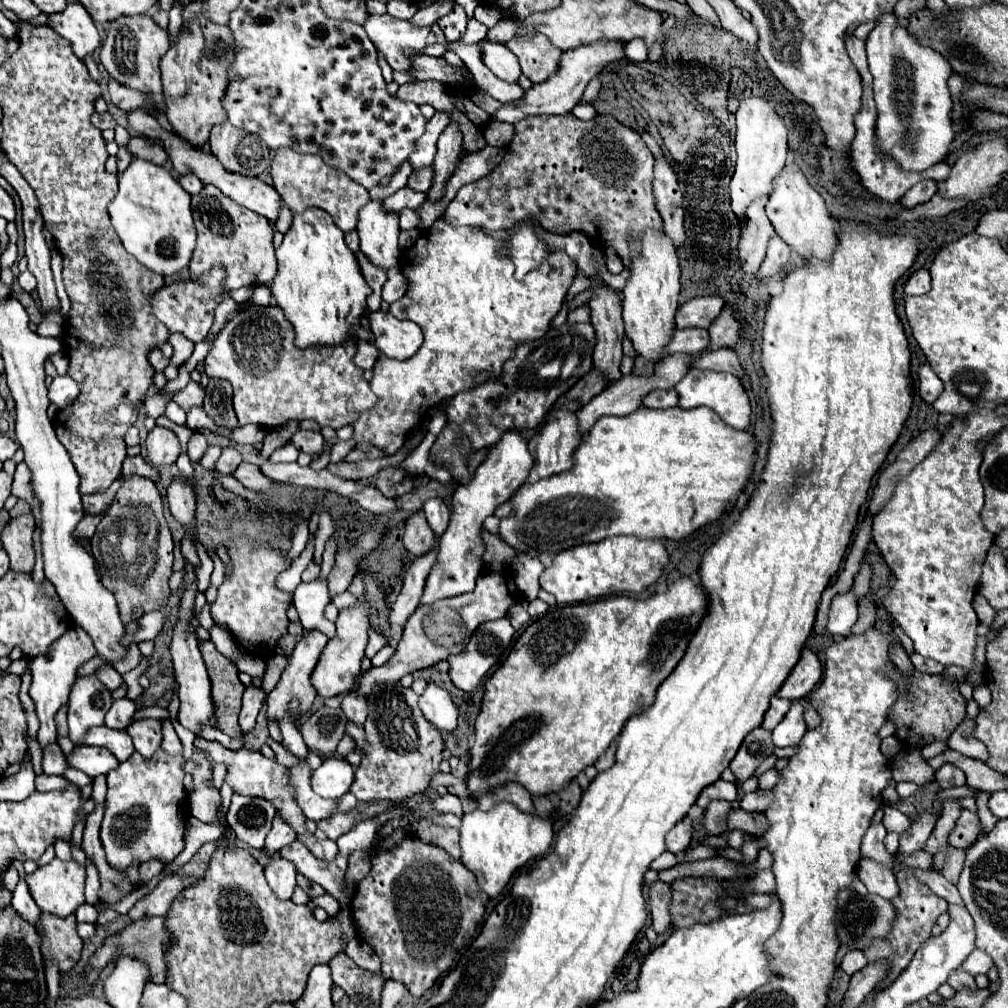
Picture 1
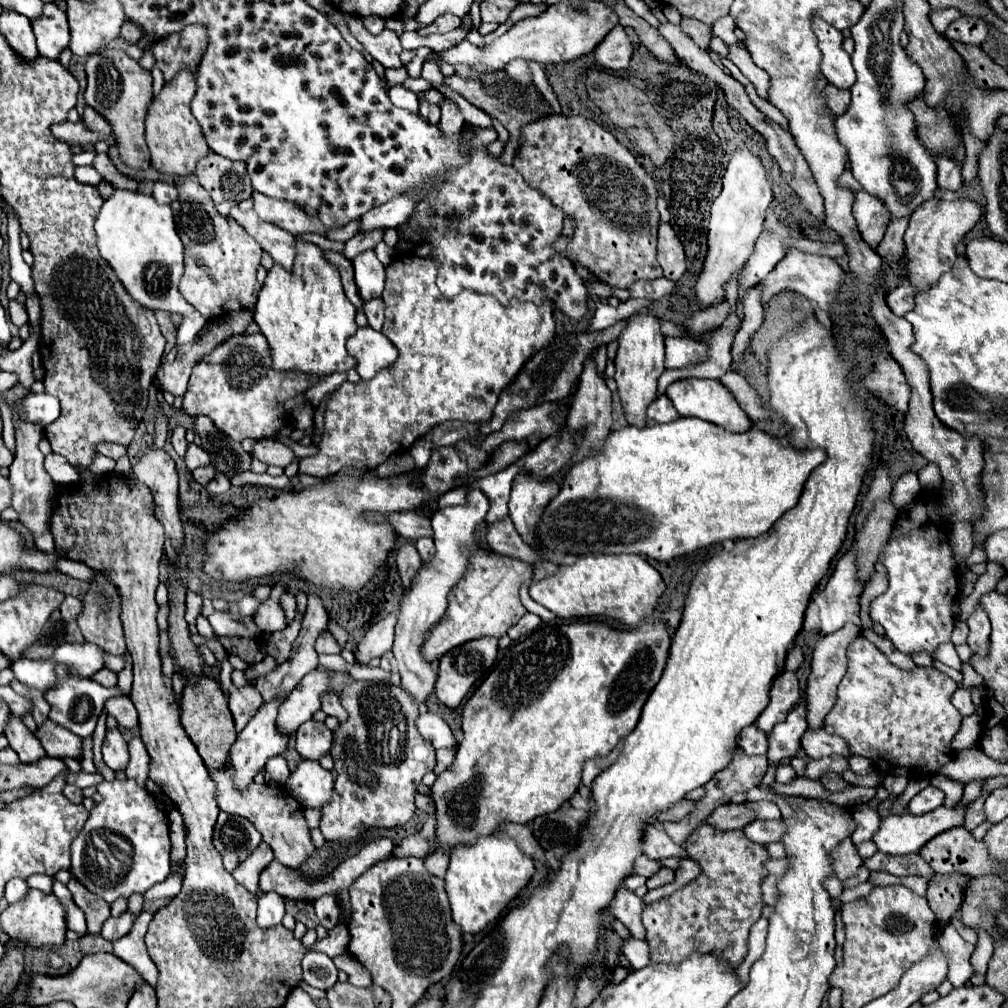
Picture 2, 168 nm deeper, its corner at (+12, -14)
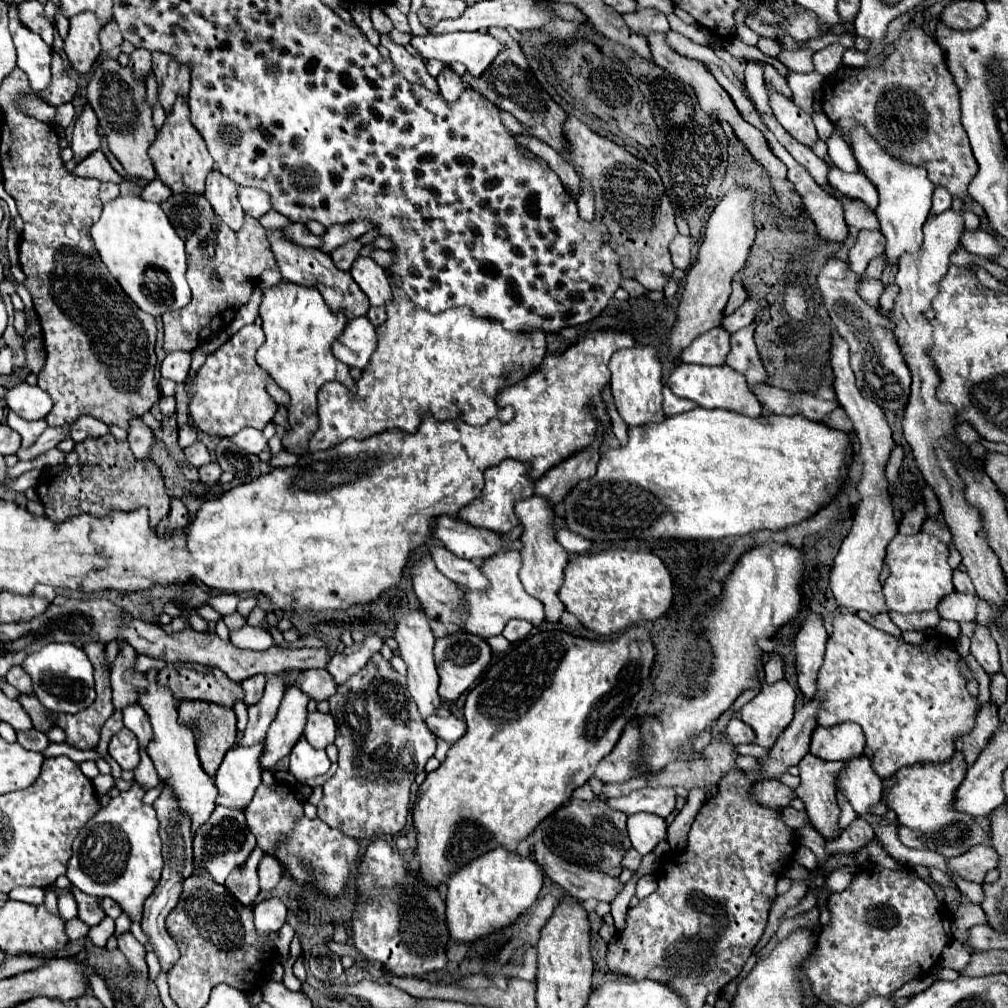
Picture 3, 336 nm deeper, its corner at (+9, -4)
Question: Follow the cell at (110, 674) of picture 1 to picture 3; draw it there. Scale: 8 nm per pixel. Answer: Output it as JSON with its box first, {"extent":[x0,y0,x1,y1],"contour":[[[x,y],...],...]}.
{"extent":[121,704,151,746],"contour":[[[129,704],[121,710],[123,714],[123,724],[137,736],[139,746],[147,746],[151,740],[151,724],[147,722],[147,714],[141,710],[139,704]]]}

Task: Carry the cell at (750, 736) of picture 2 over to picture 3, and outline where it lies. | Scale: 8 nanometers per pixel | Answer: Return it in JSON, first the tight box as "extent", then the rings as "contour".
{"extent":[727,716,755,744],"contour":[[[737,716],[727,726],[727,738],[731,738],[731,742],[735,742],[735,744],[751,744],[751,742],[755,742],[755,732],[751,726],[747,726]]]}

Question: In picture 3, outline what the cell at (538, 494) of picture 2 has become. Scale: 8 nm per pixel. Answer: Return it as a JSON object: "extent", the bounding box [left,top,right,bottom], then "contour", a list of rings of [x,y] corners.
{"extent":[515,496,569,622],"contour":[[[543,496],[521,498],[521,500],[515,502],[515,514],[519,518],[519,524],[523,526],[523,534],[521,534],[523,566],[521,566],[519,578],[525,586],[525,590],[545,604],[547,620],[557,622],[561,618],[561,612],[565,610],[563,602],[557,598],[557,590],[563,584],[563,572],[565,572],[565,566],[569,562],[569,554],[555,540],[555,528],[553,528],[555,510],[553,510],[553,504]]]}

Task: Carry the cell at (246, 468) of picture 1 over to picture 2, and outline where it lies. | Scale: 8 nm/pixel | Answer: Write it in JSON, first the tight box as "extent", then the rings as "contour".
{"extent":[206,474,230,496],"contour":[[[216,474],[216,476],[210,480],[210,484],[206,486],[206,490],[208,490],[208,494],[212,494],[212,496],[222,494],[222,492],[230,490],[230,480],[228,480],[224,474]]]}

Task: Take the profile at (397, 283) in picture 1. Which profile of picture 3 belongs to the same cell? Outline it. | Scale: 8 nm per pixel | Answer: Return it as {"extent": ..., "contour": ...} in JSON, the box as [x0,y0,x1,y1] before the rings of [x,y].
{"extent":[367,306,387,326],"contour":[[[371,306],[369,312],[367,312],[367,318],[373,326],[379,326],[385,318],[387,318],[387,312],[385,312],[385,306]]]}

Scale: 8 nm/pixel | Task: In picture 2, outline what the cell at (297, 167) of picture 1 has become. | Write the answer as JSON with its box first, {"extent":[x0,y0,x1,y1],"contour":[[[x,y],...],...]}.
{"extent":[252,192,328,236],"contour":[[[254,192],[252,200],[254,200],[254,210],[262,220],[284,228],[294,236],[302,232],[318,232],[318,234],[328,232],[328,228],[316,216],[308,216],[304,210],[300,210],[300,206],[292,202],[268,198],[260,192]]]}

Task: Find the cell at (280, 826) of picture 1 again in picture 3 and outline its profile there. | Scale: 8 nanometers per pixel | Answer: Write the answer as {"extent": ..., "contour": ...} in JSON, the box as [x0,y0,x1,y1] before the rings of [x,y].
{"extent":[225,846,263,906],"contour":[[[255,846],[249,860],[243,866],[237,866],[231,872],[231,876],[225,880],[225,886],[231,890],[231,894],[235,894],[235,898],[239,898],[239,902],[245,902],[247,906],[253,906],[257,902],[257,894],[259,894],[257,866],[261,858],[263,858],[263,850]]]}

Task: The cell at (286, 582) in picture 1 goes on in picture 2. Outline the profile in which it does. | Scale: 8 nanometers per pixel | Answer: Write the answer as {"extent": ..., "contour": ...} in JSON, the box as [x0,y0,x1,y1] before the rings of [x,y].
{"extent":[238,596,260,616],"contour":[[[244,596],[244,598],[238,602],[238,608],[240,608],[240,614],[242,614],[242,616],[252,616],[258,606],[260,606],[260,602],[258,602],[254,596]]]}

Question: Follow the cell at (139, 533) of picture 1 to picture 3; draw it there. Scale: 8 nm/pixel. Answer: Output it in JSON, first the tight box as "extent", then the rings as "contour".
{"extent":[111,634,143,710],"contour":[[[117,634],[115,640],[119,642],[119,654],[111,668],[111,688],[113,688],[113,706],[115,710],[121,710],[123,706],[137,702],[135,686],[143,686],[143,674],[135,674],[131,670],[137,658],[135,648],[129,646],[121,634]]]}

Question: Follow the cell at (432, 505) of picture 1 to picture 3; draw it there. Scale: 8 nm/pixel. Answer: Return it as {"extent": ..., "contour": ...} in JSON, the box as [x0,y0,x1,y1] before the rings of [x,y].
{"extent":[431,546,487,590],"contour":[[[433,546],[433,548],[431,548],[431,558],[435,560],[437,568],[439,568],[447,578],[451,578],[453,582],[467,584],[467,586],[471,586],[471,588],[475,588],[475,590],[487,588],[487,580],[479,574],[479,568],[477,568],[473,562],[467,562],[467,560],[457,558],[457,556],[451,554],[445,546]]]}

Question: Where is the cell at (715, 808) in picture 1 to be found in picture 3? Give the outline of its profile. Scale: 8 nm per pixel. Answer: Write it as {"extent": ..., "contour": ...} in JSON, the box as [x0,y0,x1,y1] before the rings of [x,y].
{"extent":[751,780,795,810],"contour":[[[763,780],[763,782],[757,782],[753,788],[751,788],[751,798],[755,802],[759,802],[761,806],[765,808],[773,808],[773,810],[783,810],[789,806],[789,802],[795,798],[793,790],[783,786],[781,782],[777,780]]]}

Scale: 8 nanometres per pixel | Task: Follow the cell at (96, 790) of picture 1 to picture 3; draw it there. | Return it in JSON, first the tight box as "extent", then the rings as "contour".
{"extent":[71,888,105,926],"contour":[[[71,888],[75,900],[77,900],[77,906],[79,906],[79,918],[87,924],[87,926],[95,926],[99,924],[103,918],[105,918],[105,912],[103,908],[99,908],[99,898],[97,896],[89,896],[89,894],[83,894],[79,888]]]}

